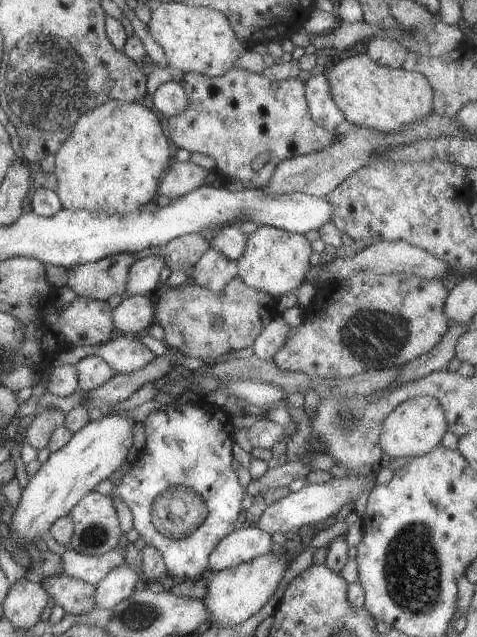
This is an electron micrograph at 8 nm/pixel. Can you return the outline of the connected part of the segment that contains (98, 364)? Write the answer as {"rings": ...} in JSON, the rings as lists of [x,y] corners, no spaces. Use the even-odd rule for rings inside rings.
{"rings":[[[87,355],[74,364],[78,376],[78,388],[84,393],[101,386],[114,375],[114,370],[97,355]]]}

